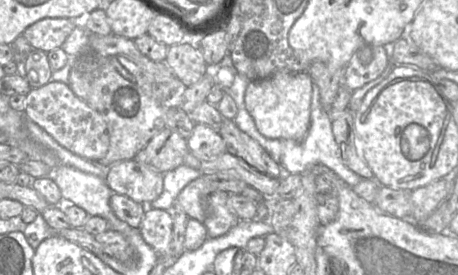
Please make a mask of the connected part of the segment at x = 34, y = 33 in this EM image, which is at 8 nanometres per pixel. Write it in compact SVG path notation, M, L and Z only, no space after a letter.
M43 18L28 26L22 36L35 49L49 52L60 48L81 21L70 18Z

